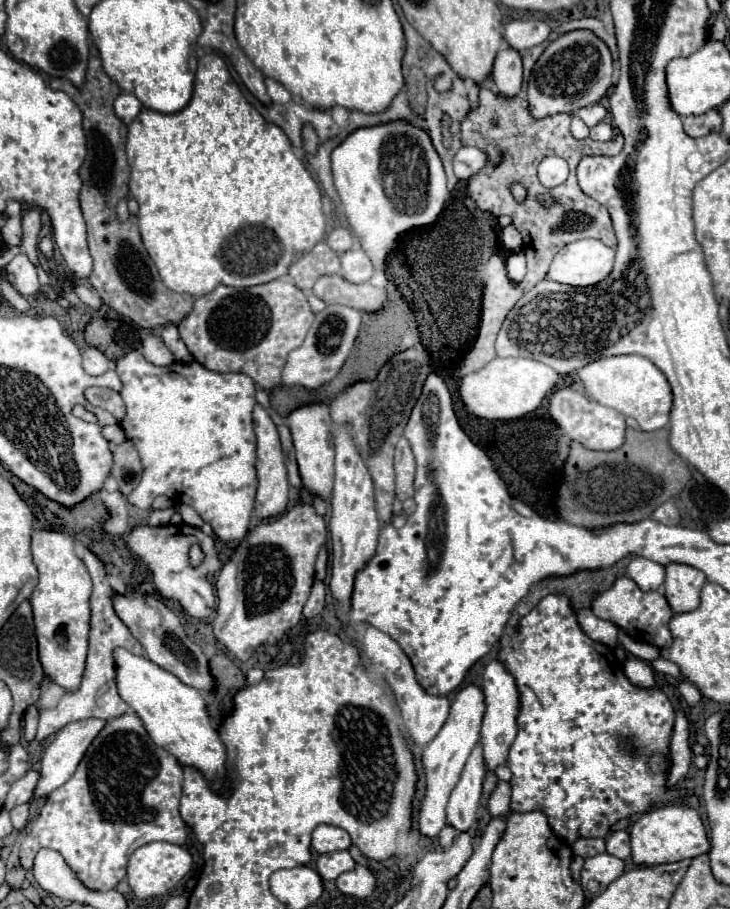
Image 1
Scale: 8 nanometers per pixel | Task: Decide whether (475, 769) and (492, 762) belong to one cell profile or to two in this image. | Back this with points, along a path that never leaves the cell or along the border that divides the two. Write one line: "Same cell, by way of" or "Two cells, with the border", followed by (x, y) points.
Two cells, with the border (480, 742), (483, 746), (484, 762), (486, 763), (486, 777), (484, 778), (483, 783), (484, 794), (480, 802), (481, 807)

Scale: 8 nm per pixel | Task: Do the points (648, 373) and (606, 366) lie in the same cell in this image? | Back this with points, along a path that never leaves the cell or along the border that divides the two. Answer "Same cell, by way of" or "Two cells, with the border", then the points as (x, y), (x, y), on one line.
Same cell, by way of (649, 369)

